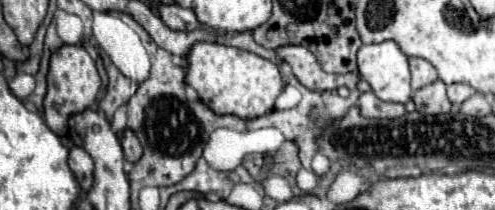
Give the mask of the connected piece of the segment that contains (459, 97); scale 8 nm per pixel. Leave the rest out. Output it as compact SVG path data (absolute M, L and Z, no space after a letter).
M451 84L451 86L447 86L447 96L449 96L449 100L453 104L463 104L473 94L475 94L475 90L471 86L467 86L467 84Z

